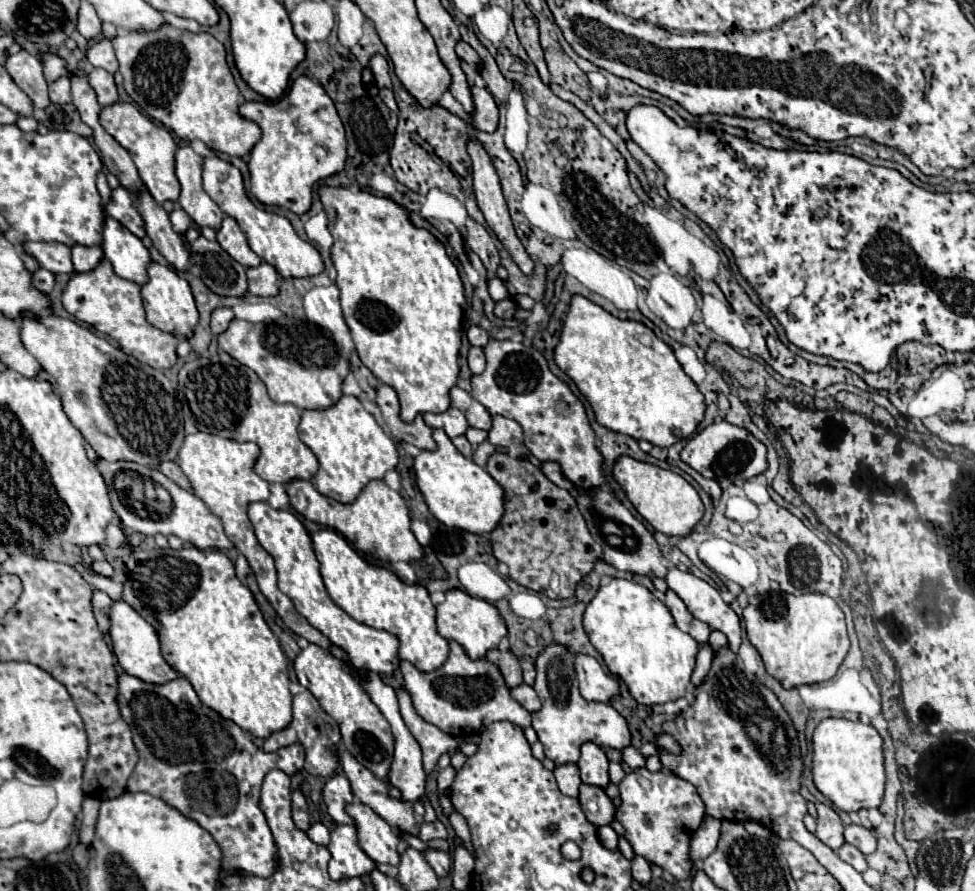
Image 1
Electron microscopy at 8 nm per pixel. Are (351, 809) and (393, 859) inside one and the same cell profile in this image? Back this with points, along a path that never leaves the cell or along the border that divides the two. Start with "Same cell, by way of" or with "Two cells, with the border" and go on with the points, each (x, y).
Same cell, by way of (387, 853)

